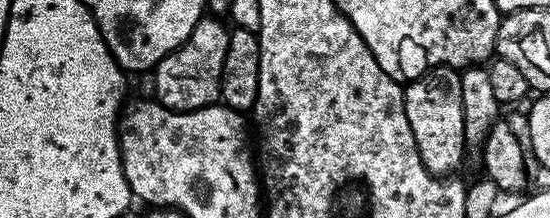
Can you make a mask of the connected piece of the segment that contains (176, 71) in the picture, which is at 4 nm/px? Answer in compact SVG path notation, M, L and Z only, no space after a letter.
M204 16L192 28L188 40L171 54L166 54L152 71L153 97L161 106L170 110L206 110L219 101L222 92L224 56L228 56L230 30L227 23L218 18Z

